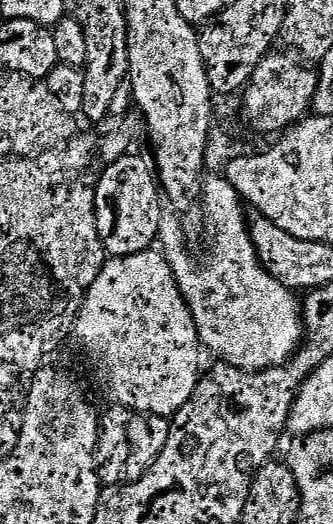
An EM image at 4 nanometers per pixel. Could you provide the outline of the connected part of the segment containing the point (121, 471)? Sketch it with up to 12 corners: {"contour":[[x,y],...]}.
{"contour":[[112,406],[96,448],[105,485],[135,484],[166,450],[163,416]]}

